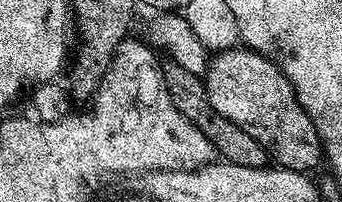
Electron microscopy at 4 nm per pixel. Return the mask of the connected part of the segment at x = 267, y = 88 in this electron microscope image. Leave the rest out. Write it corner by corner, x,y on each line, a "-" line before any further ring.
246,46
216,51
210,57
205,77
207,97
217,110
225,114
249,138
261,142
268,157
278,167
294,172
310,173
324,159
323,143
317,134
317,126
305,114
301,102
297,102
289,78
272,60

